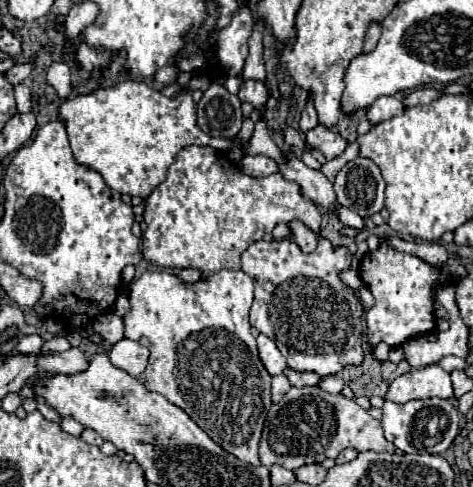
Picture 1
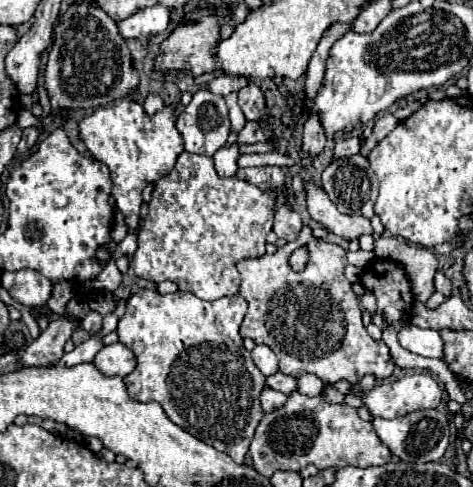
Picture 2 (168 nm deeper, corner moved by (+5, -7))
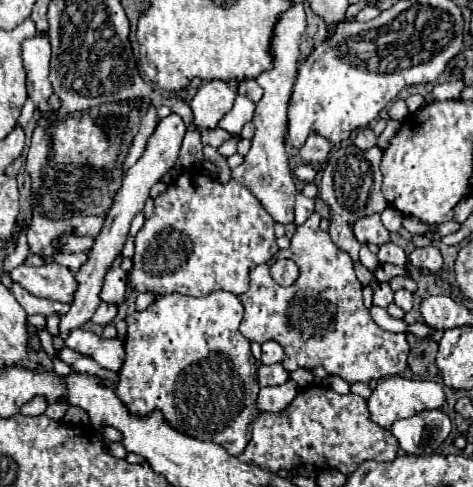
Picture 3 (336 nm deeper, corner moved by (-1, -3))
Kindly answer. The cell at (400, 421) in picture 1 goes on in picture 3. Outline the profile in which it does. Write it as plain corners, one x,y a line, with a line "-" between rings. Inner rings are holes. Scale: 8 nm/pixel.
423,410
411,418
393,422
389,430
405,454
429,456
449,438
451,420
441,410

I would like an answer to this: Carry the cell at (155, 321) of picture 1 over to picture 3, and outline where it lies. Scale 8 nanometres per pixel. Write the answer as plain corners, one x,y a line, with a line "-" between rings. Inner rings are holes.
211,292
207,296
195,298
195,296
185,296
185,294
165,294
159,300
155,300
147,310
143,312
133,312
131,316
125,318
127,320
127,338
125,338
125,350
127,350
127,358
125,364
119,372
119,382
117,382
117,394
119,398
125,402
125,406
129,408
131,414
139,414
139,416
147,416
151,414
155,408
163,412
165,420
179,432
187,434
187,436
195,436
199,440
211,440
215,444
221,444
223,448
227,448
227,452
231,452
233,456
239,456
243,452
243,448
249,444
251,440
251,426
255,422
255,418
259,416
257,410
257,392
259,392
259,384
257,384
257,360
251,354
249,348
249,340
239,332
239,324
243,320
243,304
239,300
239,296
231,294
231,292

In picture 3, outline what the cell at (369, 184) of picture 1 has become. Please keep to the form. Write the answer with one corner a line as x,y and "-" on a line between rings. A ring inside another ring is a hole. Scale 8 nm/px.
347,146
347,148
341,148
341,150
337,150
335,154
331,154
329,160
327,160
327,164
325,164
325,170
323,170
323,178
321,178
321,198
331,206
331,228
329,228
329,234
331,234
333,242
353,258
353,262
359,262
359,248
361,248
361,244
359,244
357,248
347,248
347,246
343,246
343,244
347,244
347,242
357,244
357,240
355,240
355,236
353,236
349,224
355,222
355,220
361,218
361,216
375,214
375,212
383,212
383,210
387,208
387,202
385,202
385,198
383,198
383,194
381,194
381,180
383,180
383,178
381,178
381,170
379,170
381,154
383,154
383,152
381,152
379,146
369,148
369,150
359,150
359,148
355,148
355,146

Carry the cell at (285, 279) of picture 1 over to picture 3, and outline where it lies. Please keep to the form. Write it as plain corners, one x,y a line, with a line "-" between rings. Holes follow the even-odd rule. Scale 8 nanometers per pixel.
313,212
305,224
297,226
297,230
291,238
291,246
287,250
279,250
269,262
255,266
249,272
251,286
245,294
239,296
239,300
245,306
245,316
243,316
243,322
239,328
241,334
251,342
263,344
267,340
275,340
277,344
281,344
285,350
283,366
289,372
297,370
297,368
323,366
327,370
327,374
341,376
349,384
369,382
373,378
381,380
381,378
403,372
407,368
407,356
409,356
409,344
407,344
405,334
385,332
373,322
369,310
363,306
363,298
361,298
363,286
355,278
353,260
347,256
347,252
343,252
339,246
333,244
331,236
319,228
319,222
321,222
321,216
317,212
-
281,258
291,258
299,266
299,278
289,288
279,286
271,278
271,266

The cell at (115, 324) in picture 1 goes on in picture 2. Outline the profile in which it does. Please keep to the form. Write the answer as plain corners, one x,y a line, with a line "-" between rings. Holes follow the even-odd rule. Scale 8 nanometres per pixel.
89,312
85,318
83,318
83,322
81,322
81,326
89,332
89,334
93,334
93,332
97,332
97,328
101,328
101,314
97,314
97,312

